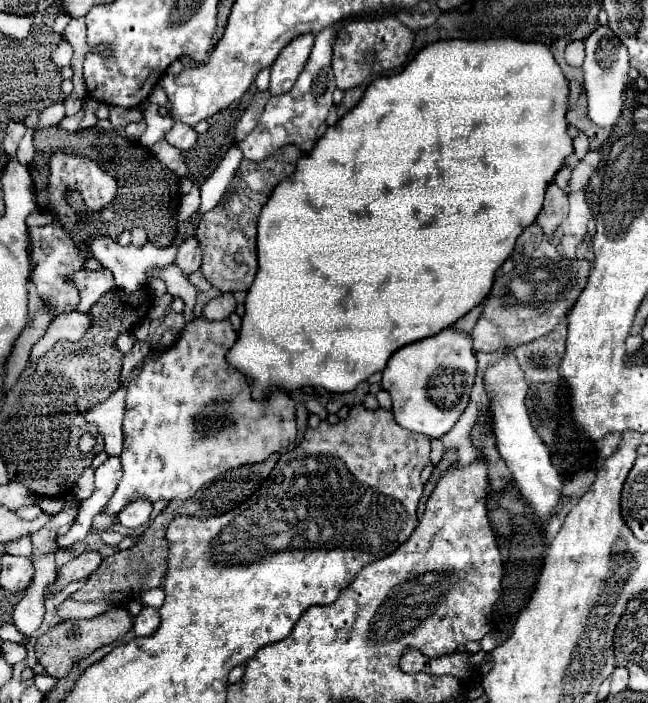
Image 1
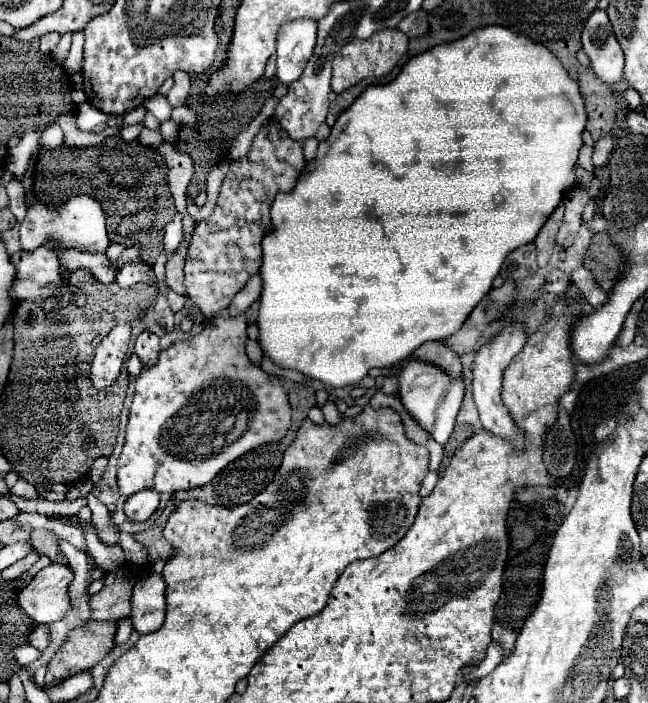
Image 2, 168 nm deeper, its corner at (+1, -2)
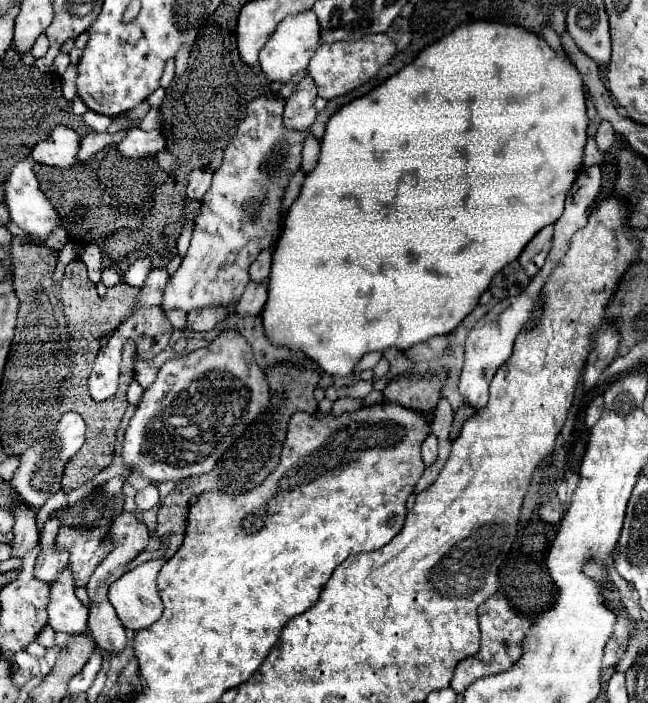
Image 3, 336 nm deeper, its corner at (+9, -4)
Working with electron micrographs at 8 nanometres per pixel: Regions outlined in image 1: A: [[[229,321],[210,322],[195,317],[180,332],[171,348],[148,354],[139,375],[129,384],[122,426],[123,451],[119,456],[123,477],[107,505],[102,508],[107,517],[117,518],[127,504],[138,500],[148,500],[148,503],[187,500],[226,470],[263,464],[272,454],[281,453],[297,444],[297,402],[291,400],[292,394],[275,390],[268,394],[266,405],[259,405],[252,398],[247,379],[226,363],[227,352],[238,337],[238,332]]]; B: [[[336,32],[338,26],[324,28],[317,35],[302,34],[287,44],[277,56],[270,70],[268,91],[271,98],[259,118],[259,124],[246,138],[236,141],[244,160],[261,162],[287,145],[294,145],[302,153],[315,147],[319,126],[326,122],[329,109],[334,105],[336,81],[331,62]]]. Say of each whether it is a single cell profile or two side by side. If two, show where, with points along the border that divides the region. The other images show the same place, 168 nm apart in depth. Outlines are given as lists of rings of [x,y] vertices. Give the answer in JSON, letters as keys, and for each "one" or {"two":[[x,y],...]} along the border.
{"A":"one","B":{"two":[[315,35],[308,58],[295,82],[284,93],[271,96]]}}

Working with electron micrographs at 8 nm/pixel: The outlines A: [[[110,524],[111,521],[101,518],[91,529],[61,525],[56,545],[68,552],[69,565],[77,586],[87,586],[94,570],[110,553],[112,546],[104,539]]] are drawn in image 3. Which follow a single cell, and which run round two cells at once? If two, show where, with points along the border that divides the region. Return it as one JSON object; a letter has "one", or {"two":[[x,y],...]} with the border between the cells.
{"A":"one"}

